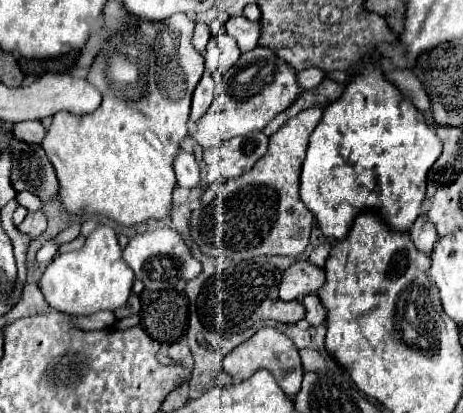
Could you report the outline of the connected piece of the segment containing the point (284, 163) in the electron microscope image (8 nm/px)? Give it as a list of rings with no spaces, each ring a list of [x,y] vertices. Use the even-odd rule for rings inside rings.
[[[320,106],[302,110],[296,118],[290,118],[276,134],[270,136],[268,154],[264,154],[264,158],[260,158],[248,174],[226,182],[216,182],[204,192],[200,198],[200,224],[198,210],[190,216],[190,238],[198,244],[202,254],[230,260],[250,260],[272,254],[296,258],[306,250],[314,216],[300,200],[300,168],[308,148],[308,138],[320,118]]]

